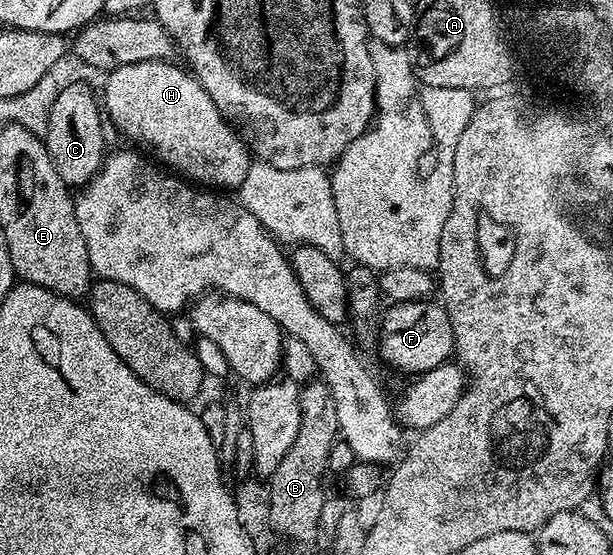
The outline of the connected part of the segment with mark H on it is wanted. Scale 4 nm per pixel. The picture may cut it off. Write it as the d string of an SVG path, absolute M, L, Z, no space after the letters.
M140 61L109 72L104 84L105 114L126 139L151 147L181 178L206 189L236 189L248 174L251 152L193 74L174 65L170 61Z

